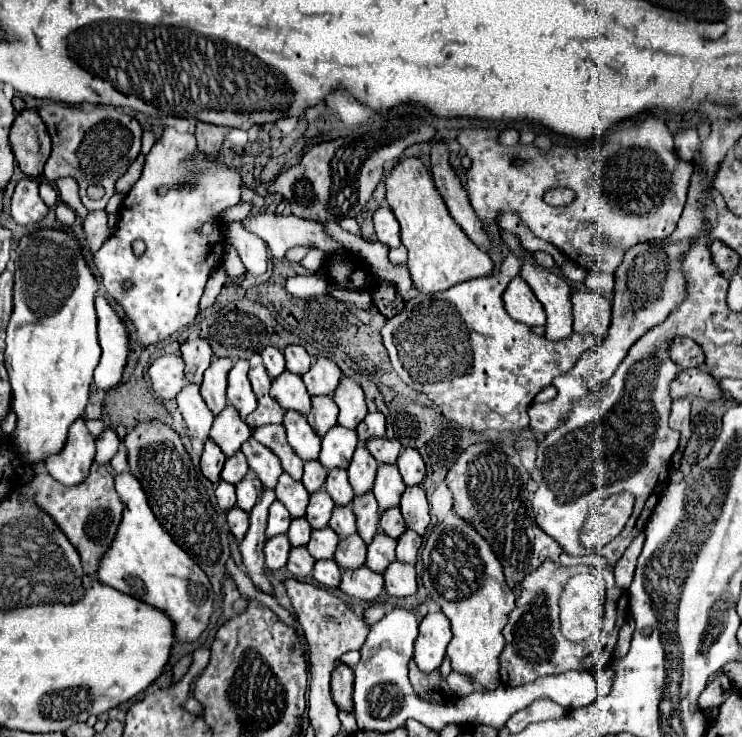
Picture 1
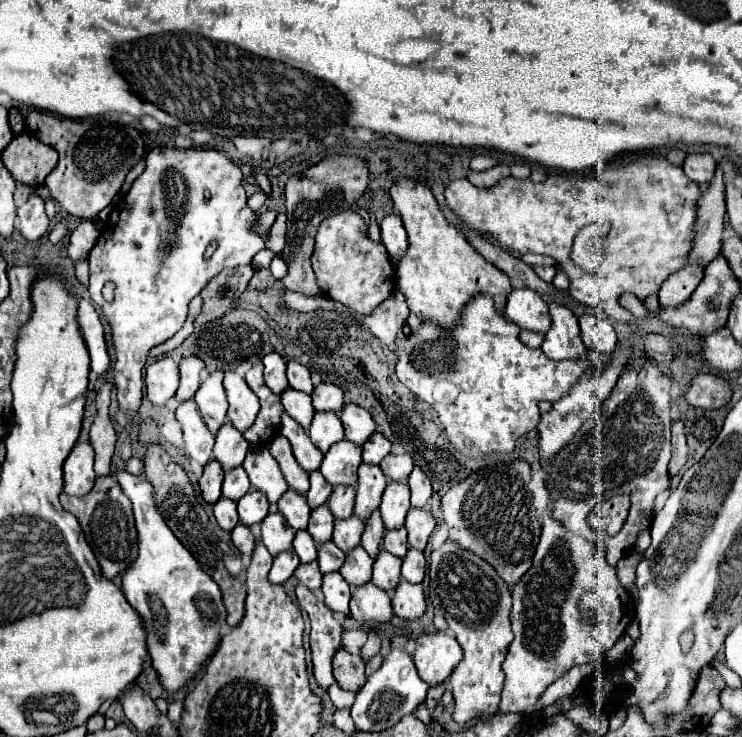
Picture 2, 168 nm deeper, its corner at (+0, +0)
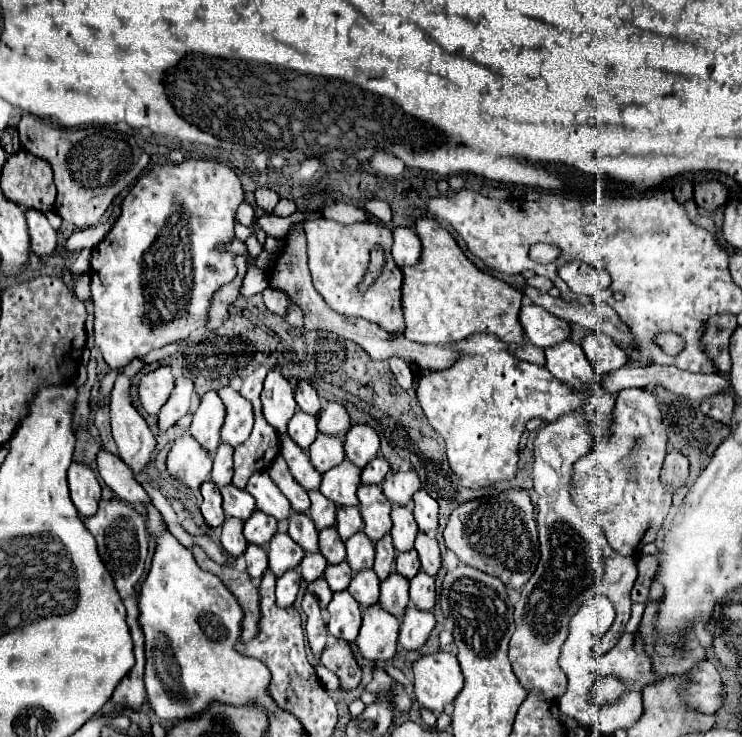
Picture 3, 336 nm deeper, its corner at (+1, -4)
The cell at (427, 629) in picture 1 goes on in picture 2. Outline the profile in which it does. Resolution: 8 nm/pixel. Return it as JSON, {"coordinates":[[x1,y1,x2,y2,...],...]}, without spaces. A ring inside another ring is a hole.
{"coordinates":[[436,631,420,635,416,639,414,665,418,669,418,675,430,687,444,683,460,661,462,661,462,647,450,633]]}

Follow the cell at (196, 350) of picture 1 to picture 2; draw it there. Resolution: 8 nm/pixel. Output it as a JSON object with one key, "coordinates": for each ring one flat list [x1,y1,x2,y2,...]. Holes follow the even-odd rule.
{"coordinates":[[184,357,180,361,180,387,174,395,178,403,184,403,194,397,196,389,200,387,200,371,204,369,204,363,198,357]]}

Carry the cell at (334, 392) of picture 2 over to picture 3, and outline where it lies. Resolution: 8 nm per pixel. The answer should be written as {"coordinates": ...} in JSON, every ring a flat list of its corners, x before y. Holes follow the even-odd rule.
{"coordinates":[[329,401,327,407,319,411,317,423,319,423,319,431,329,433,329,435,341,435,341,437,351,427,349,413,345,411,345,407,341,403,335,403,335,401]]}

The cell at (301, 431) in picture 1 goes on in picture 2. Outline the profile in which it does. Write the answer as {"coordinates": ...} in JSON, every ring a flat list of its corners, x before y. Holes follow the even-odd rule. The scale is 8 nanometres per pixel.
{"coordinates":[[284,413,282,417,282,425,280,425,280,435,284,435,290,445,292,445,292,453,298,461,298,465,306,471,306,473,312,473,312,471,318,471,320,469,320,461,322,461,322,451,316,449,310,441,310,437,306,435,306,431,290,417]]}

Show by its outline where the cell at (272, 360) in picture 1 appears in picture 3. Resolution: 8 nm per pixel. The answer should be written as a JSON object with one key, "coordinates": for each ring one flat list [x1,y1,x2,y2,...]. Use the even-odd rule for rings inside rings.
{"coordinates":[[273,367,265,377,261,401,263,401,265,419,269,421,269,425,273,425,275,431,285,433,287,423,297,409,297,403,293,399,293,387,277,367]]}

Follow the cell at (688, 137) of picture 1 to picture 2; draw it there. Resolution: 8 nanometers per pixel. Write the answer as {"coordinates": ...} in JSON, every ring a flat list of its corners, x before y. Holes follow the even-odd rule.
{"coordinates":[[688,155,682,169,688,179,696,181,700,187,708,187,708,181,712,181,712,173,716,171,716,161,712,155]]}

